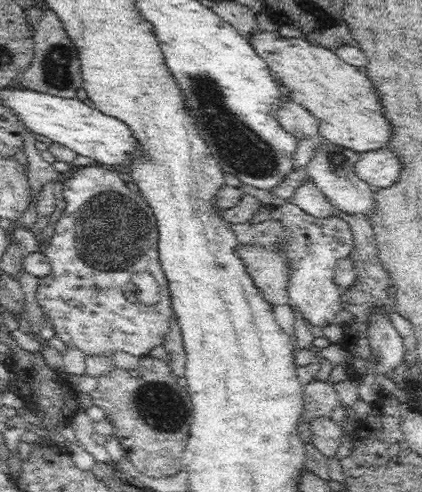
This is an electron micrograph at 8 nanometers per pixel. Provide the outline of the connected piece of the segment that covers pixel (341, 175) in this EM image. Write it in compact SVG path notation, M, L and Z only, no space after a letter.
M323 143L319 146L316 158L305 168L312 182L323 192L330 204L342 213L362 213L371 216L375 211L375 189L369 183L355 174L355 164L359 162L360 155L352 149Z

